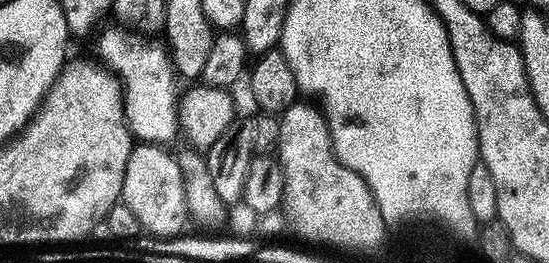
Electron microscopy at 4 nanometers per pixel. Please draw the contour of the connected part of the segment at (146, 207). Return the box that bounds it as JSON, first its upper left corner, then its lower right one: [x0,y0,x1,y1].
[122,144,189,238]

